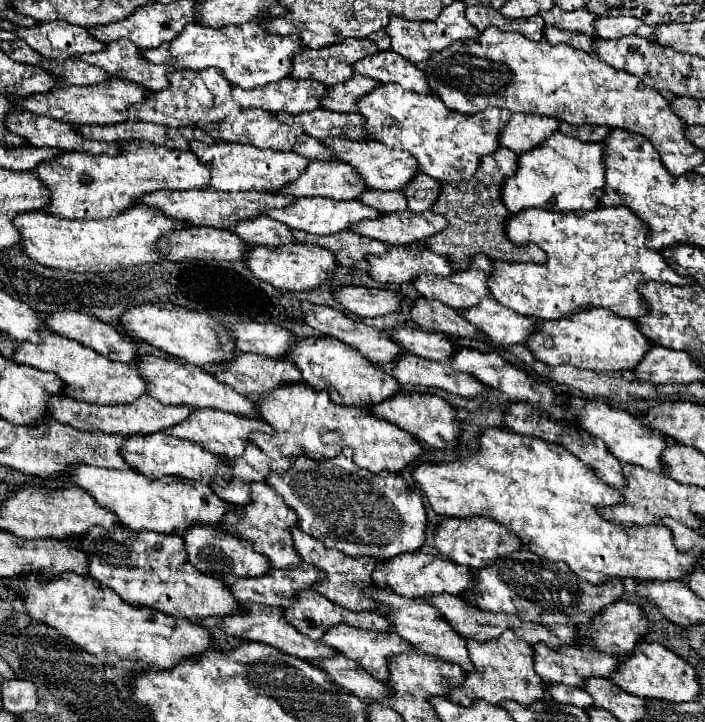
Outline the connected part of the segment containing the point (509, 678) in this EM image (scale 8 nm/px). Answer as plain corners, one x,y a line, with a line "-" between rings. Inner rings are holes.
507,629
497,641
487,641
487,643
469,639
467,649
477,671
467,673
463,687
453,687
449,691
451,701
457,701
459,705
473,705
473,701
477,699
483,699
493,705
501,701
531,705
547,697
547,683
533,669
533,647
525,645
525,641
521,641
513,631

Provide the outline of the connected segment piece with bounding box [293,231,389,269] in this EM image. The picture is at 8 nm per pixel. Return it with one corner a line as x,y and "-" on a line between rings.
293,231
293,239
297,243
317,243
329,249
337,257
337,265
353,269
359,261
365,261
367,253
383,253
389,245
381,241
373,241
369,237
361,237
357,233
333,233
325,237
317,237
305,231

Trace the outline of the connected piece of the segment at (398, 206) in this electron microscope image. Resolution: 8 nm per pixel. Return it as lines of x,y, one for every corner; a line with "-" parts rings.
367,189
365,193
361,193
361,197
357,197
357,201
377,209
379,213
391,213
391,211
405,211
407,209
405,195
401,191
397,191
397,193
381,193
381,191

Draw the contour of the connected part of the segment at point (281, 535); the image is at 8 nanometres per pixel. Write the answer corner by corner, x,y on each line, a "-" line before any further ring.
253,483
251,489
253,489
251,505
241,507
245,511
245,517
235,517
229,513
229,517
227,517
229,525
225,529
241,539
253,541
255,549
259,553
265,553
275,569
297,569
303,563
303,559
295,551
293,537
291,537
293,527
297,527
295,511
291,507
287,507
283,503
283,497
277,495
277,491
273,487
269,487
267,483

